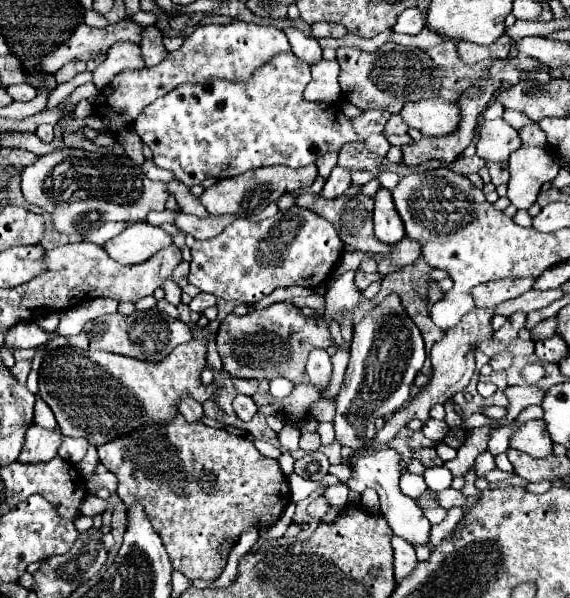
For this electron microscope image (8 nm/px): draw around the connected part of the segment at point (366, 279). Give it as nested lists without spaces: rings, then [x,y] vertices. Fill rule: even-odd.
[[[357,270],[357,276],[355,276],[355,286],[359,288],[359,290],[365,290],[369,284],[373,284],[373,282],[383,282],[383,274],[379,274],[379,272],[375,272],[375,274],[365,274],[363,270]]]

